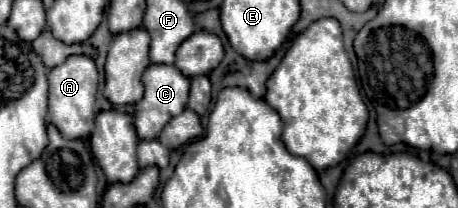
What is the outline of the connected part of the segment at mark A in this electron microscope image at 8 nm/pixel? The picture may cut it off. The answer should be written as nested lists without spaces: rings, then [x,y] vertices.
[[[71,55],[65,63],[57,65],[49,73],[49,113],[47,121],[57,125],[65,139],[85,139],[93,131],[95,119],[95,93],[97,93],[97,67],[91,57]]]

